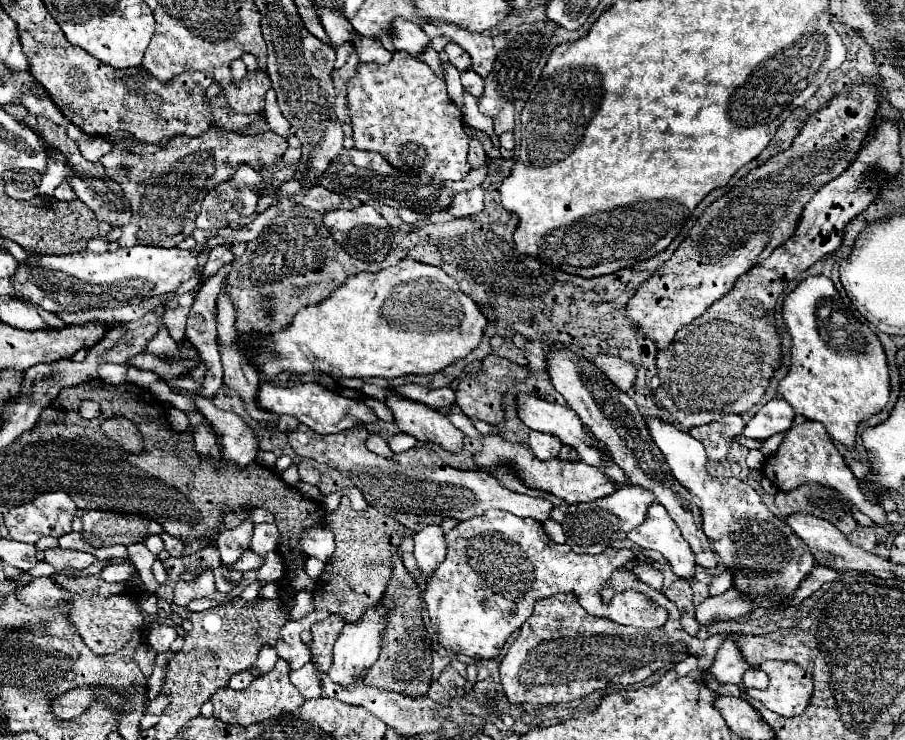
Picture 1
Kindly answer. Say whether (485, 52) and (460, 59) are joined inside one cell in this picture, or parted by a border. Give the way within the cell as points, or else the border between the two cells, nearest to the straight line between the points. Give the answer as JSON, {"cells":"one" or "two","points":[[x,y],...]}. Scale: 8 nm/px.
{"cells":"two","points":[[450,42],[457,43],[459,47],[462,47],[469,54],[469,57],[472,61],[471,68]]}

